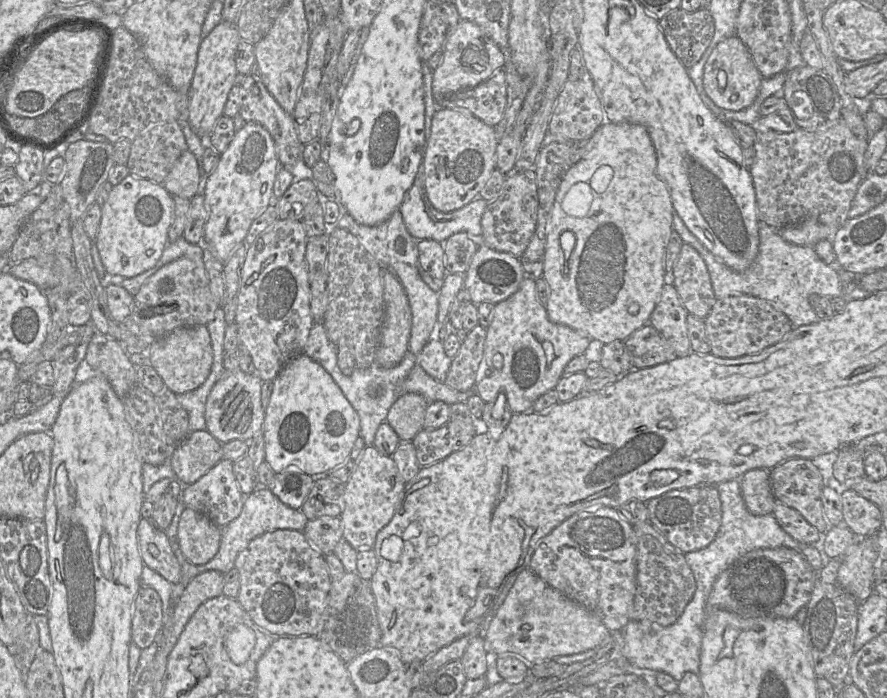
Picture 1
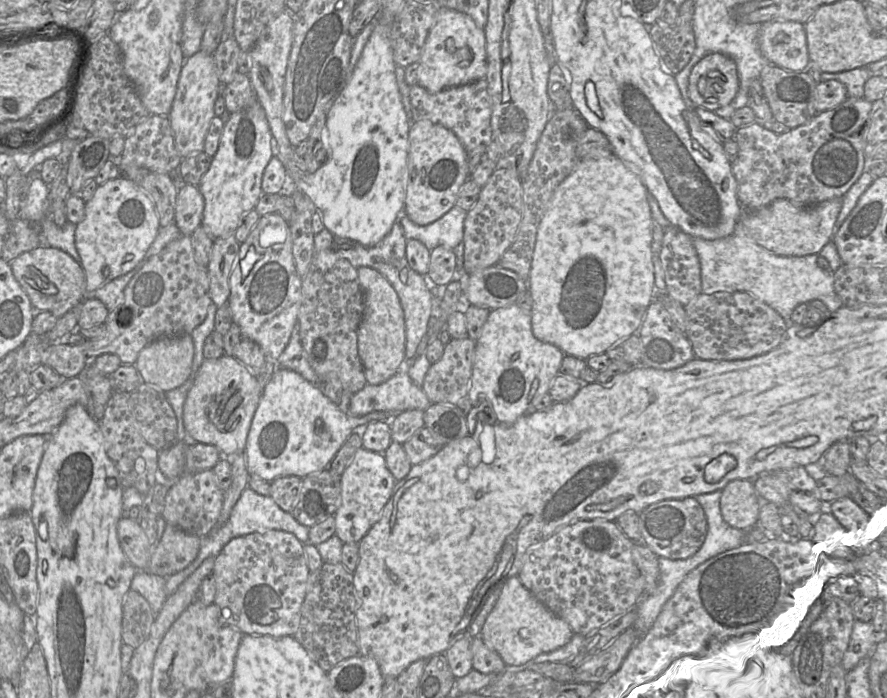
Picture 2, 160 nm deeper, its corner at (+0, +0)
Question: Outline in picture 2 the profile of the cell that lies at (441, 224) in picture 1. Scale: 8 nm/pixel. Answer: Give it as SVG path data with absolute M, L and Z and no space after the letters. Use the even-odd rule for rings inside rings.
M454 206L436 221L420 226L413 223L402 212L396 222L402 227L405 238L415 239L423 243L429 250L438 246L452 249L456 256L456 274L460 275L463 269L463 231L467 211Z

